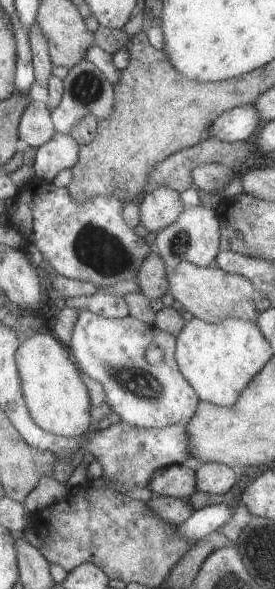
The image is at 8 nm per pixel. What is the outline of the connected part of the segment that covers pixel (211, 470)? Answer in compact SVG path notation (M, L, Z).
M206 463L195 469L195 488L207 494L225 494L239 479L239 471L222 463Z

